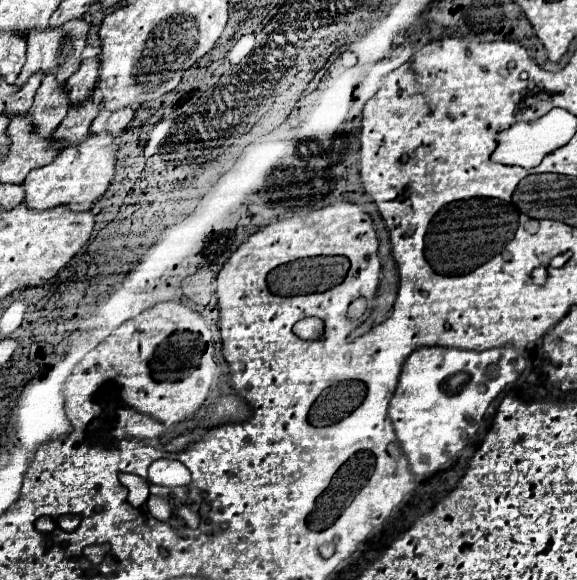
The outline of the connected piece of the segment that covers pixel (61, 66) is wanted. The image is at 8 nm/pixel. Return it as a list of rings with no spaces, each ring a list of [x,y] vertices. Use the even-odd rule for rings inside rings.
[[[80,18],[80,20],[70,20],[68,24],[64,24],[64,28],[46,28],[46,30],[40,30],[40,32],[30,32],[26,36],[26,44],[28,44],[28,60],[16,80],[16,86],[22,88],[26,84],[26,80],[36,74],[36,72],[42,72],[42,74],[54,74],[56,80],[60,84],[64,84],[80,66],[82,62],[82,50],[86,46],[86,34],[88,34],[88,24]]]

